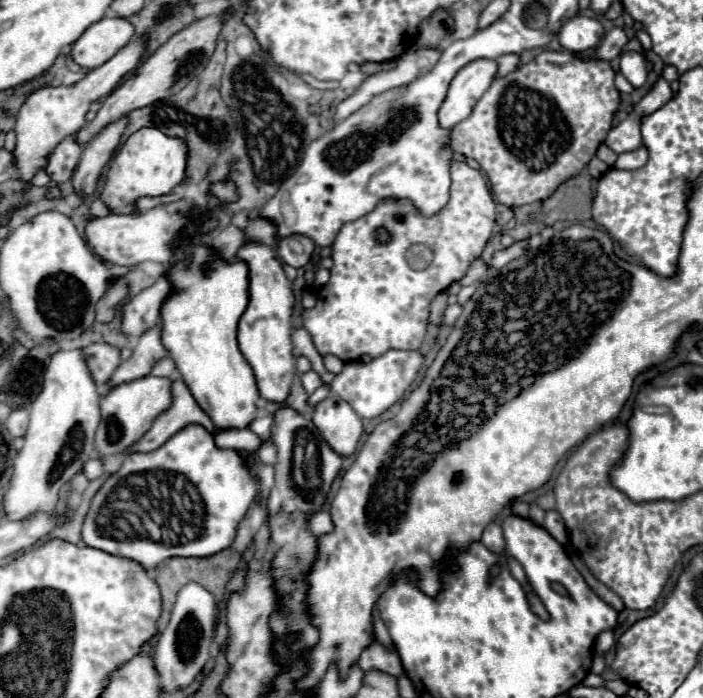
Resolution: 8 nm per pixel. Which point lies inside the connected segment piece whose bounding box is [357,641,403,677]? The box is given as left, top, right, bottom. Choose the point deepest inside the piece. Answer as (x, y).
(379, 657)

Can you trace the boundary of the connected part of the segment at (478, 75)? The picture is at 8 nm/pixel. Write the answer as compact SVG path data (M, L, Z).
M477 59L465 65L451 81L447 97L439 107L439 125L453 129L459 121L467 119L475 103L493 83L497 63L491 59Z

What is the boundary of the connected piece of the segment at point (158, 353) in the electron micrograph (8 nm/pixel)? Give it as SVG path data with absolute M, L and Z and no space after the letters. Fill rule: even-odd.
M153 327L147 333L143 333L133 349L133 355L121 363L121 367L113 373L111 383L119 385L119 383L127 383L139 377L145 377L151 373L151 367L155 365L155 361L167 357L169 351L163 347L161 343L161 327Z

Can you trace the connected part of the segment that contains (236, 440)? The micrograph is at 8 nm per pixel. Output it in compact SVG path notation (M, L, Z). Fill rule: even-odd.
M231 429L231 431L219 431L213 433L215 437L215 445L219 445L219 449L257 449L261 445L261 439L255 433L245 433Z

